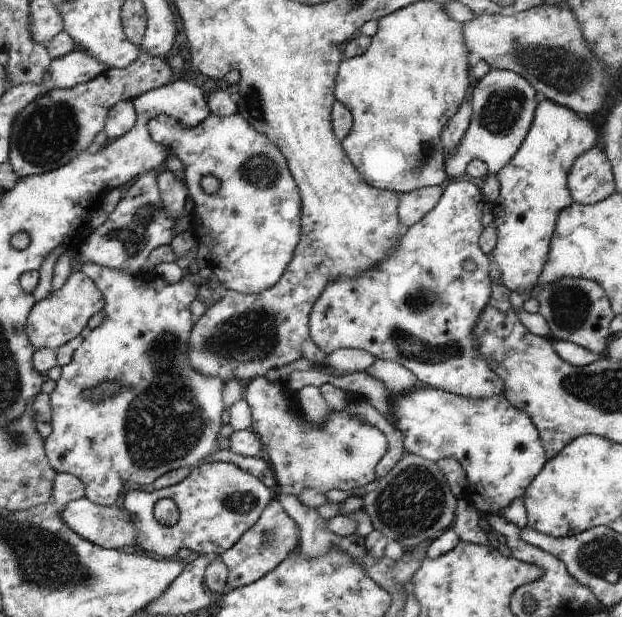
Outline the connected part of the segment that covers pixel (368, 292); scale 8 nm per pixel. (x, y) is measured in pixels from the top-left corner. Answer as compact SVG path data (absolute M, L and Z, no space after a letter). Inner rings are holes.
M467 180L448 181L445 184L443 194L437 203L417 224L405 228L403 236L400 238L396 249L392 255L382 263L378 263L375 268L369 271L362 271L360 275L345 276L337 279L336 281L326 284L325 290L321 296L315 301L312 306L312 311L309 315L309 332L311 340L329 356L337 349L359 349L366 350L372 354L376 359L383 359L394 363L399 363L404 366L409 372L412 372L419 381L427 386L435 387L441 390L452 392L464 397L472 399L486 399L503 394L504 382L491 370L488 362L482 357L482 354L476 349L476 339L472 336L473 327L476 325L476 320L480 316L480 312L485 308L485 305L490 299L490 292L492 287L492 278L490 271L494 269L494 264L491 257L486 255L481 247L478 245L482 230L484 227L481 225L482 213L489 209L486 199L482 193L482 189L477 185ZM471 260L475 262L475 270L472 272L463 268L463 262Z

